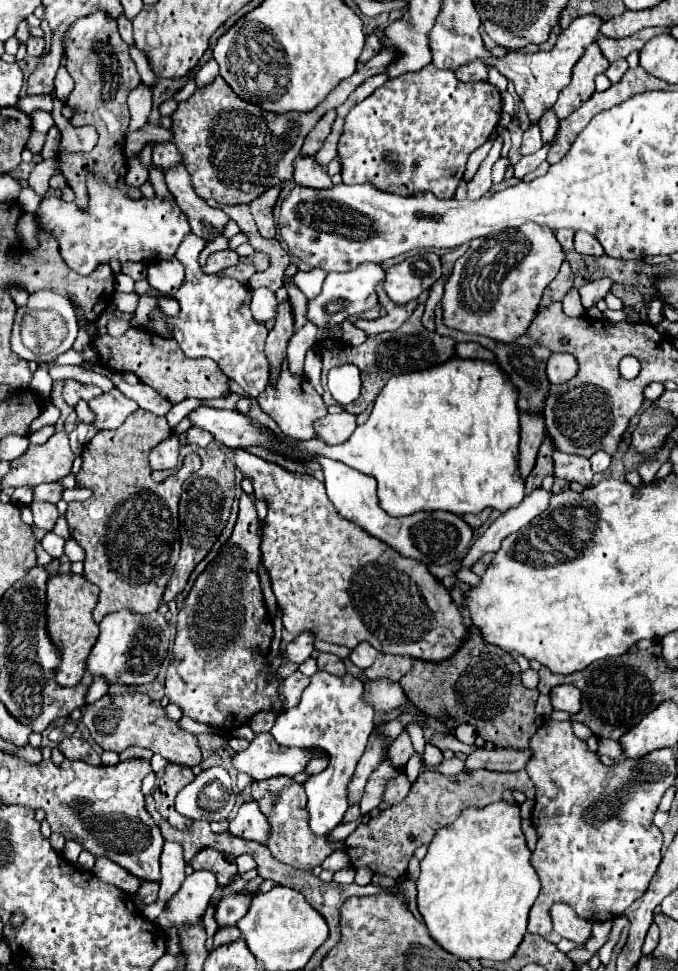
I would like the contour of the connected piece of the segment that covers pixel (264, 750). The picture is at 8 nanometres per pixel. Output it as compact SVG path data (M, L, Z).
M269 732L255 734L249 748L237 752L233 766L255 780L265 780L277 774L295 776L305 770L307 762L321 756L321 748L287 748L279 746Z

